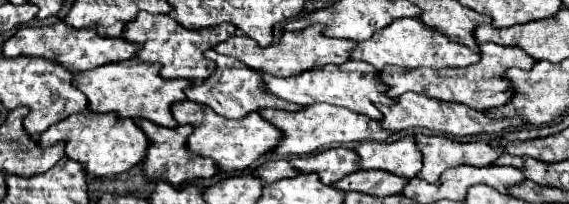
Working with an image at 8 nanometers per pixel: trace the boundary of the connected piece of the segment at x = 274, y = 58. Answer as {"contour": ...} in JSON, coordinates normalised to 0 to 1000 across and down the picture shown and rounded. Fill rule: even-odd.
{"contour":[[[547,123],[547,132],[540,132],[536,152],[525,152],[525,162],[497,162],[490,211],[480,211],[473,230],[455,230],[438,181],[409,172],[399,201],[385,211],[378,230],[378,250],[427,299],[438,338],[476,358],[483,377],[511,377],[511,368],[525,368],[533,348],[547,348],[547,338],[575,319],[575,309],[599,319],[599,309],[613,299],[613,270],[620,250],[620,230],[627,230],[624,201],[617,201],[617,191],[582,191],[582,181],[568,172],[568,123]]]}

